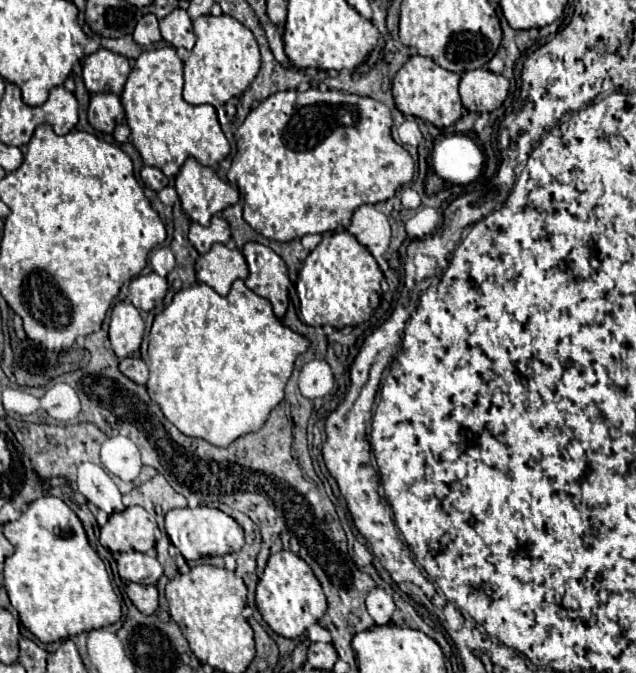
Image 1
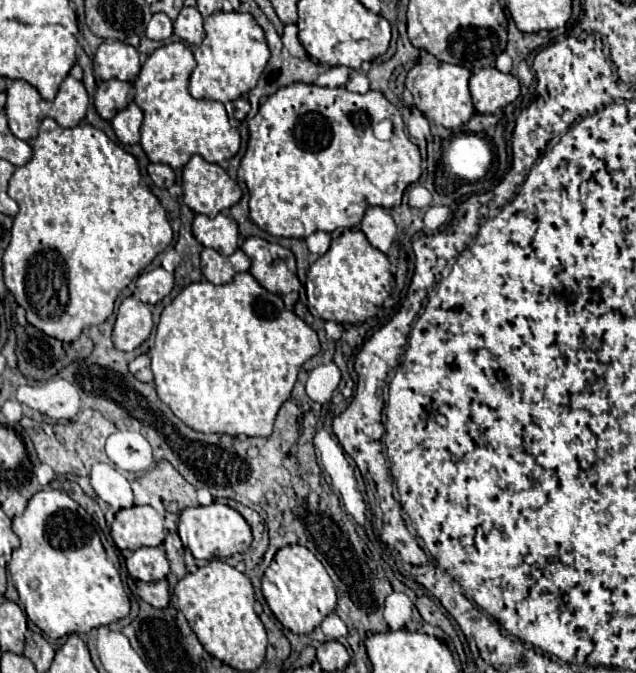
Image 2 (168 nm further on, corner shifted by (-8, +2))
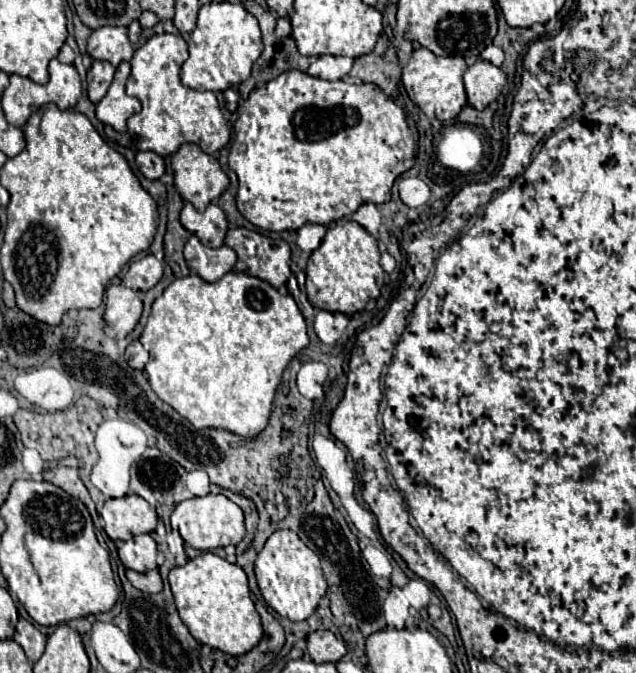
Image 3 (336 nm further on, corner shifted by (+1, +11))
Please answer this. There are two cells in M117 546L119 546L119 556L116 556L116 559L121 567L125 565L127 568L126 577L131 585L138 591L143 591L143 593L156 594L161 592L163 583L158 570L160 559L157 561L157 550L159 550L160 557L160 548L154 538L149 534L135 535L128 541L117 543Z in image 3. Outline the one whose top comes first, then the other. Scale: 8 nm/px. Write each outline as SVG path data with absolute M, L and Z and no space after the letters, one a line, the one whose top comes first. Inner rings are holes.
M149 534L135 535L128 541L117 543L117 546L119 556L116 556L116 559L121 567L125 565L127 570L131 569L138 573L158 568L160 559L157 561L157 550L160 557L160 548Z
M158 568L138 573L137 571L127 570L126 577L135 589L143 593L156 594L162 591L163 583L159 575Z

